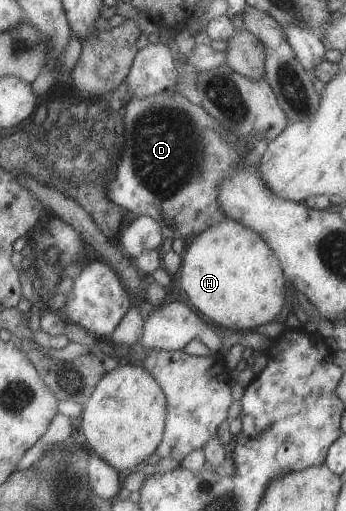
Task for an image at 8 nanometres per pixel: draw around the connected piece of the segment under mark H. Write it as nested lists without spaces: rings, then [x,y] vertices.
[[[229,219],[218,225],[204,229],[198,237],[187,244],[182,258],[182,277],[176,282],[186,293],[190,305],[212,319],[220,327],[233,332],[251,330],[275,321],[285,304],[288,279],[285,277],[280,260],[270,246],[256,231],[240,225],[239,221]]]

